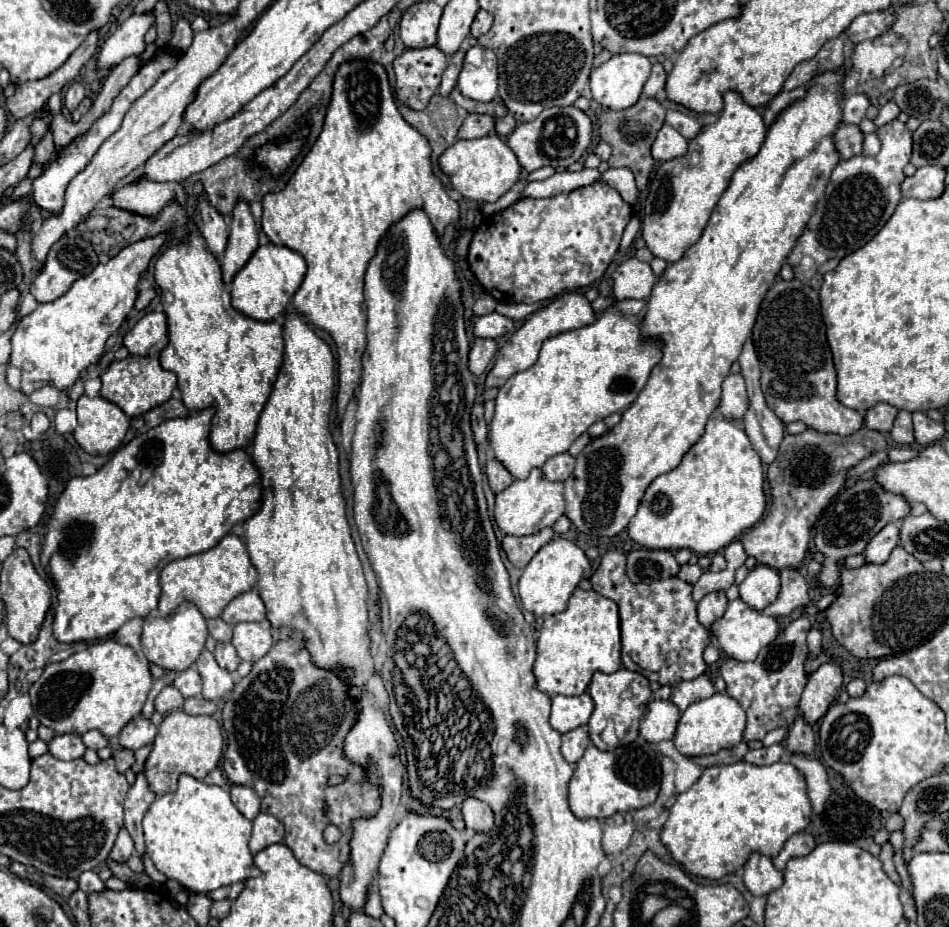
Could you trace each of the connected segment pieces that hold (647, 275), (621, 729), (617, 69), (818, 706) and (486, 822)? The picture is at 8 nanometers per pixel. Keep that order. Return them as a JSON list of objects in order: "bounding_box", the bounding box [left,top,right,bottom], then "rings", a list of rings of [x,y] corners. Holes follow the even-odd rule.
[{"bounding_box":[612,257,654,301],"rings":[[[630,257],[616,269],[612,281],[612,295],[616,301],[648,299],[654,287],[654,273],[648,263]]]},{"bounding_box":[588,669,652,751],"rings":[[[618,669],[616,673],[610,673],[610,675],[596,671],[592,681],[590,681],[588,695],[594,701],[594,713],[592,713],[590,721],[588,721],[588,735],[590,735],[592,743],[598,749],[608,751],[608,746],[614,749],[621,746],[620,743],[626,745],[626,743],[630,743],[630,741],[634,741],[638,737],[638,721],[640,721],[640,717],[644,713],[646,703],[650,701],[650,695],[652,695],[650,683],[648,683],[648,679],[644,675],[640,675],[636,671],[628,671],[628,669]],[[608,719],[612,720],[608,722]],[[614,727],[616,727],[616,734]],[[618,739],[620,739],[620,743],[618,743]]]},{"bounding_box":[592,53,652,109],"rings":[[[638,53],[614,55],[592,71],[592,97],[608,109],[628,109],[638,101],[650,69],[652,61]]]},{"bounding_box":[800,663,842,725],"rings":[[[824,663],[810,675],[800,699],[800,713],[808,725],[816,725],[842,689],[842,669],[838,663]]]},{"bounding_box":[462,799,494,833],"rings":[[[466,799],[462,803],[462,817],[466,821],[466,827],[474,829],[476,833],[488,833],[494,827],[492,809],[478,799]]]}]

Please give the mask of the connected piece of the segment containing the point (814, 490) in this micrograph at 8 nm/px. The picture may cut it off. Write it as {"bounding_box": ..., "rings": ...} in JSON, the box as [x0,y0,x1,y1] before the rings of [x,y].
{"bounding_box":[740,427,886,617],"rings":[[[862,427],[858,433],[854,435],[848,435],[848,437],[840,437],[840,435],[822,435],[822,433],[816,433],[812,429],[806,429],[804,433],[800,435],[784,435],[782,439],[782,445],[778,449],[778,457],[766,467],[766,479],[768,479],[768,485],[770,485],[770,497],[772,497],[772,503],[764,515],[762,521],[758,521],[758,525],[750,527],[746,531],[746,535],[740,537],[742,545],[744,545],[744,551],[746,555],[752,555],[758,563],[764,563],[768,567],[774,567],[780,575],[780,581],[782,581],[782,589],[780,589],[780,595],[774,603],[770,603],[762,613],[766,615],[772,615],[772,617],[784,617],[784,615],[790,615],[794,609],[798,607],[804,607],[804,605],[812,604],[820,611],[826,610],[836,599],[833,593],[827,594],[827,607],[823,607],[823,604],[817,604],[812,602],[810,595],[808,595],[808,583],[804,579],[804,575],[796,569],[796,565],[802,565],[804,557],[806,557],[806,551],[808,551],[808,543],[810,543],[810,531],[812,531],[812,525],[816,523],[818,515],[824,511],[824,507],[830,503],[830,499],[842,489],[842,485],[846,483],[846,475],[852,467],[856,467],[862,459],[870,457],[872,453],[878,453],[886,449],[886,439],[882,437],[882,433],[878,431],[872,431],[872,429],[866,429]]]}

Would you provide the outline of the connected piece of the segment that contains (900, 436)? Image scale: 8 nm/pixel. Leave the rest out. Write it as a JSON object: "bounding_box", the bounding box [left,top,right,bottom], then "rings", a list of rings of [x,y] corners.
{"bounding_box":[890,411,914,445],"rings":[[[900,411],[896,421],[894,421],[894,427],[890,431],[892,439],[898,443],[898,445],[914,445],[914,427],[912,427],[912,413],[908,411]]]}

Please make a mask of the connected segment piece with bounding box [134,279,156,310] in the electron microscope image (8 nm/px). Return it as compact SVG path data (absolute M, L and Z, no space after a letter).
M142 279L142 283L140 283L140 293L138 293L138 299L136 299L136 307L137 310L144 310L150 302L156 297L156 291L154 287L146 281L146 279Z

